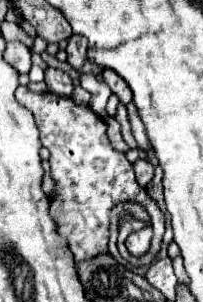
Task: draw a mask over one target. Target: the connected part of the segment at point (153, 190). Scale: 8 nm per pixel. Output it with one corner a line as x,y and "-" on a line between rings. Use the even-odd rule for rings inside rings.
156,166
156,172
154,172
154,178
152,182
146,186
146,192
150,196
154,196
156,202
164,202
164,196
162,196
162,168

